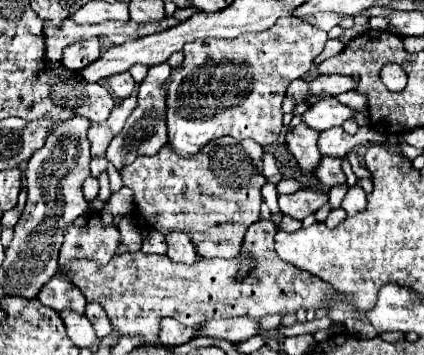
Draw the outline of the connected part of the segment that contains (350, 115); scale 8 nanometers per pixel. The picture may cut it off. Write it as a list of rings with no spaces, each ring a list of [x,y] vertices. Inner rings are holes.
[[[322,98],[304,114],[304,124],[316,128],[318,132],[332,126],[342,126],[346,120],[354,120],[358,126],[370,126],[368,110],[356,112],[346,104],[340,104],[336,98]]]

